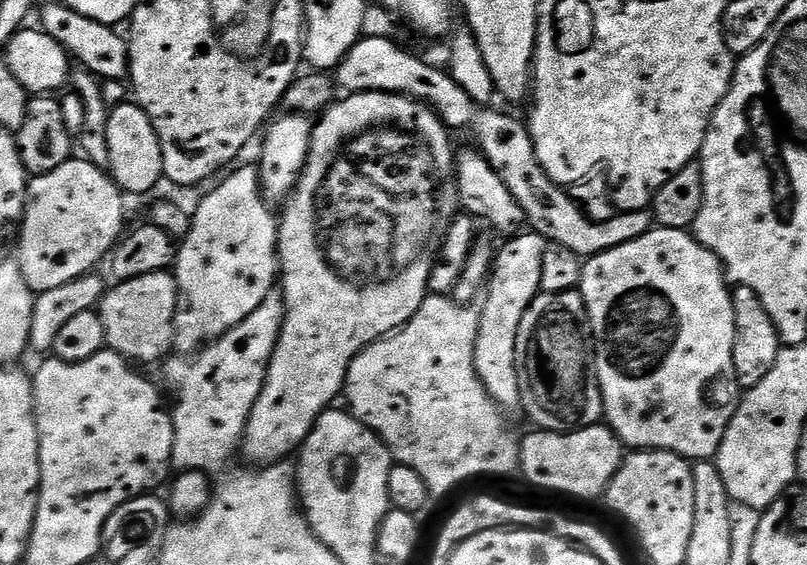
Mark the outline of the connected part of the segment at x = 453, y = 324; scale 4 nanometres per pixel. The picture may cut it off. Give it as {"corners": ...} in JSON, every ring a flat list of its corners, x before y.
{"corners":[[429,294,422,302,422,306,418,306,418,310,409,315,404,325,381,335,379,338,373,339,370,346,366,346,358,353,354,358,354,362,350,362,350,370,346,374,343,395,346,397,346,400,348,396,349,405,347,404,347,407,352,415,358,417,370,431,380,437,380,441,388,447,388,452,392,455,395,463,402,466,410,466,412,470,418,470,418,474,422,474,422,480,426,482,429,493,433,497,446,495,451,488,458,487,463,480,468,480,471,476,508,476,512,471,514,473,517,471,520,462,518,436,515,436,508,429,508,424,504,421,505,413,500,405,492,401,490,394,482,386,474,366,474,346,478,338,480,309,481,305,479,303,458,304,452,299,451,295,434,296]]}

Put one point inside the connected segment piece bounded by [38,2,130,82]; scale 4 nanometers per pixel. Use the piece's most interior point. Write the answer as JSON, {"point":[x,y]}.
{"point":[97,47]}

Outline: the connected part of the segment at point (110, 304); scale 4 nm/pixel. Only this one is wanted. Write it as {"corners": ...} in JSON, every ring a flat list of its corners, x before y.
{"corners":[[171,271,142,274,142,278,113,283,98,305,102,326,106,330,105,345,129,362,141,360,144,364,152,364,155,360,163,361,174,348,172,339,179,293]]}

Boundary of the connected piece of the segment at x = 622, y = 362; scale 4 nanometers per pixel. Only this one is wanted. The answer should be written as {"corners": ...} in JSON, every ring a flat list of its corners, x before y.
{"corners":[[659,226,642,234,642,238,634,238,634,242,626,242,622,246,614,246,614,250,599,252,585,263,584,273,578,289,584,298,588,311,588,322,592,325,592,343,594,345,594,363,596,377,600,383,600,393,604,399,603,419,607,427,615,432,621,445,632,450,659,450,673,452,689,462,712,460,724,437,724,431,736,413,740,404,742,389,734,374,734,306,732,294,726,283,724,269,720,260,706,246,696,241,695,235,688,230,670,230]]}

